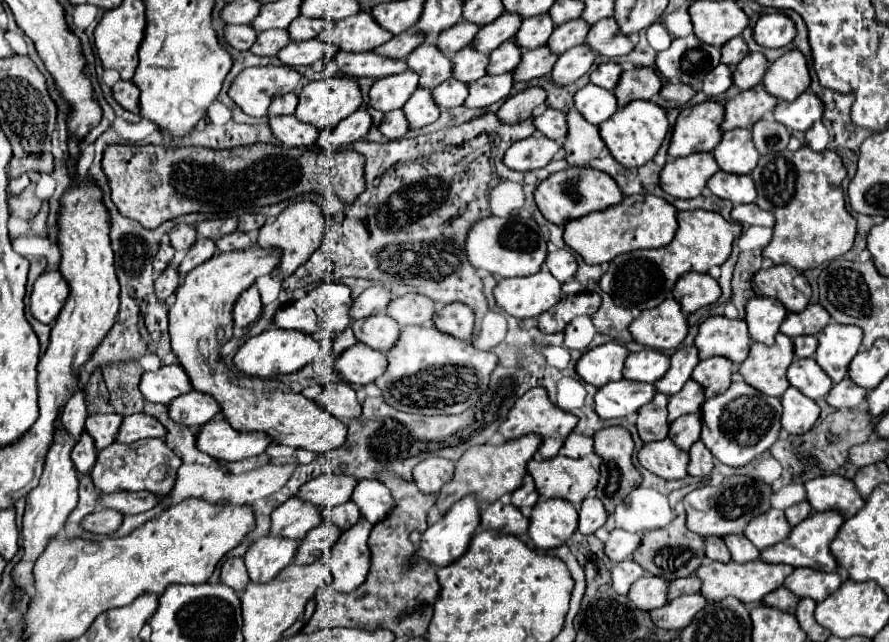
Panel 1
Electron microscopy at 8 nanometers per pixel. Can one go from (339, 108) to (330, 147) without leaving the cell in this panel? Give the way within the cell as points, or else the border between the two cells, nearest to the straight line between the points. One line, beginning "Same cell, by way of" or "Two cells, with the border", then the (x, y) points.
Two cells, with the border (320, 130), (332, 129), (345, 117), (351, 116), (351, 113), (355, 113), (355, 111), (362, 108)

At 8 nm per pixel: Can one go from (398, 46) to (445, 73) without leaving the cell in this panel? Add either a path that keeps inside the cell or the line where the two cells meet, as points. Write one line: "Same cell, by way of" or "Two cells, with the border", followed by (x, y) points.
Two cells, with the border (406, 60), (407, 57), (409, 57), (409, 55), (419, 45), (422, 45), (424, 43)

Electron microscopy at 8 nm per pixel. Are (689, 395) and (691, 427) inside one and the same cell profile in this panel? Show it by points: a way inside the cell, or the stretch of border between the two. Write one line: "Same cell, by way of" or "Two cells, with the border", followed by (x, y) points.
Two cells, with the border (670, 424), (673, 423), (673, 421), (676, 421), (679, 417), (682, 417), (683, 415), (700, 413)

